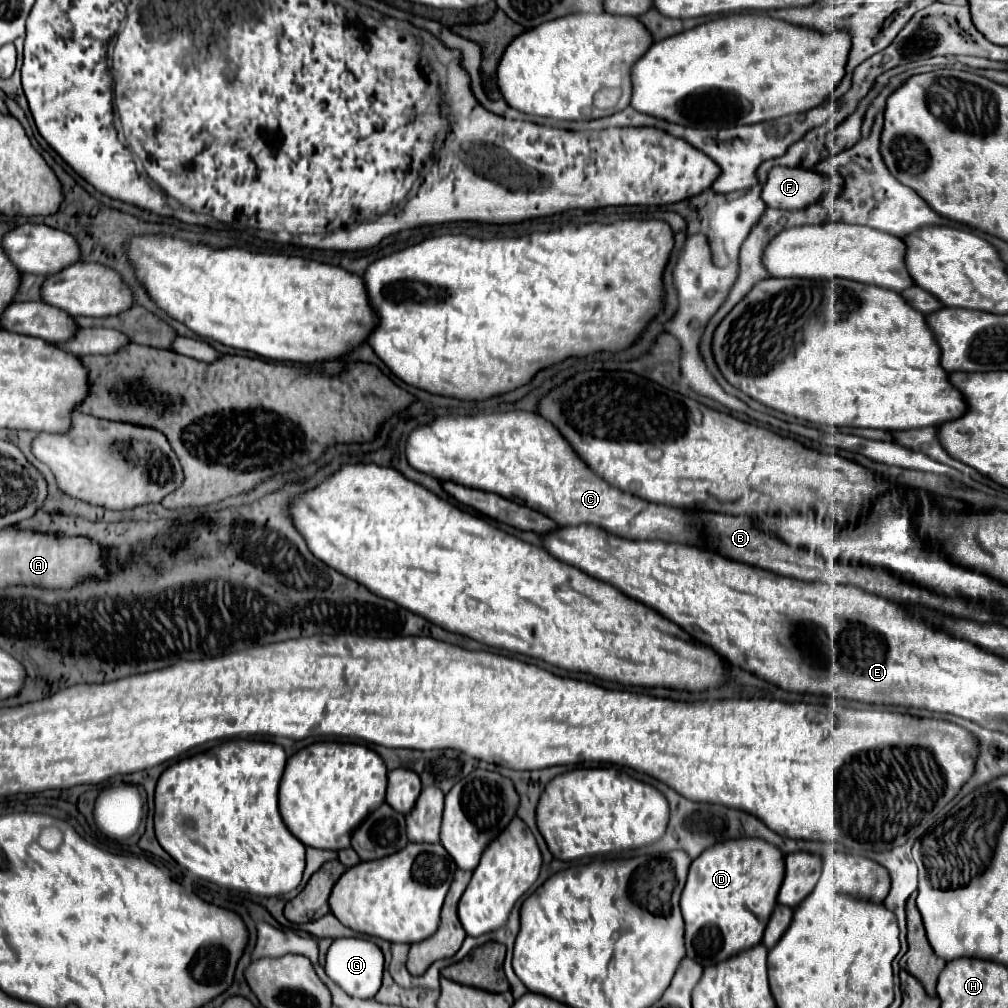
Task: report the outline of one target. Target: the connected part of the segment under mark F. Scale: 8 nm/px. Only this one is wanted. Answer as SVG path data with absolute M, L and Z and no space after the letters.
M773 167L763 185L763 201L773 209L805 209L823 195L837 199L843 193L841 175L829 177L801 167Z

